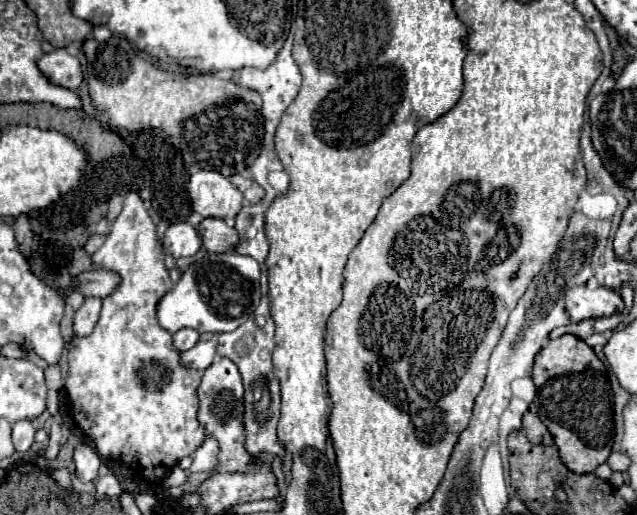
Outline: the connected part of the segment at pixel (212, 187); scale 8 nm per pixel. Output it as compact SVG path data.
M198 171L188 183L192 209L202 217L234 219L244 207L244 195L218 171Z

